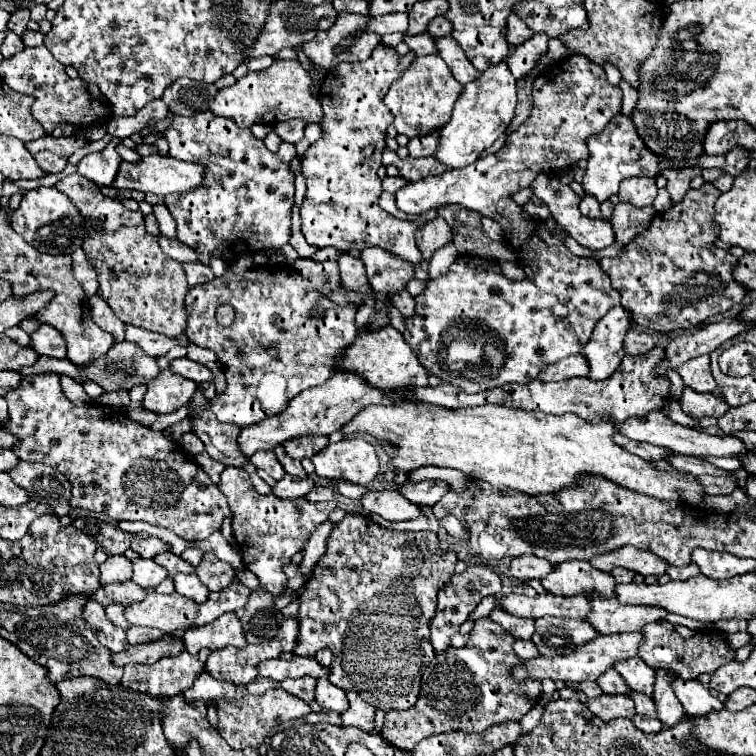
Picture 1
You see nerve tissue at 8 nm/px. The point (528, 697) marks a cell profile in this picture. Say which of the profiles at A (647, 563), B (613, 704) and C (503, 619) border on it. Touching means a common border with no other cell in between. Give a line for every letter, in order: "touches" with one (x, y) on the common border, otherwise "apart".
A: apart
B: apart
C: touches (501, 627)

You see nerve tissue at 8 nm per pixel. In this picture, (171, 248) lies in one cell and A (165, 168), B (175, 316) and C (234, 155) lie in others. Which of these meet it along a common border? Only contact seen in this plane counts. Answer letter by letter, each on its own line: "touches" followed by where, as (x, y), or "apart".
A: apart
B: touches (165, 253)
C: touches (189, 247)

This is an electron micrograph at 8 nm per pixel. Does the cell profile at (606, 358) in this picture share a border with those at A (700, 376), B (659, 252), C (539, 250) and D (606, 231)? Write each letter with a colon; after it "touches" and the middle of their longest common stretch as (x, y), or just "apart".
A: apart
B: touches (629, 313)
C: touches (597, 322)
D: apart

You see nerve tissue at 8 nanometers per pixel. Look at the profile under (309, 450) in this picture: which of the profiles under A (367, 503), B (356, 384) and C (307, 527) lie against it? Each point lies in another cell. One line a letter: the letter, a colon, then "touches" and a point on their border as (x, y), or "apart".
A: apart
B: touches (304, 436)
C: apart

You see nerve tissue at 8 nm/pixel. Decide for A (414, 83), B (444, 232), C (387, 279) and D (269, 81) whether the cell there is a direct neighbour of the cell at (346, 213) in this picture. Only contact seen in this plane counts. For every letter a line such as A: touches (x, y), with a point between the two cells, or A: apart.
A: touches (389, 90)
B: touches (417, 244)
C: touches (389, 253)
D: touches (321, 107)

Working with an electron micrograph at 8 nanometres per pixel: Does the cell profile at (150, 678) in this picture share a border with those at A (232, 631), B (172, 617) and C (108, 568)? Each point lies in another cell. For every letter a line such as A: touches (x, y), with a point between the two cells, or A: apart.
A: touches (197, 652)
B: apart
C: apart

